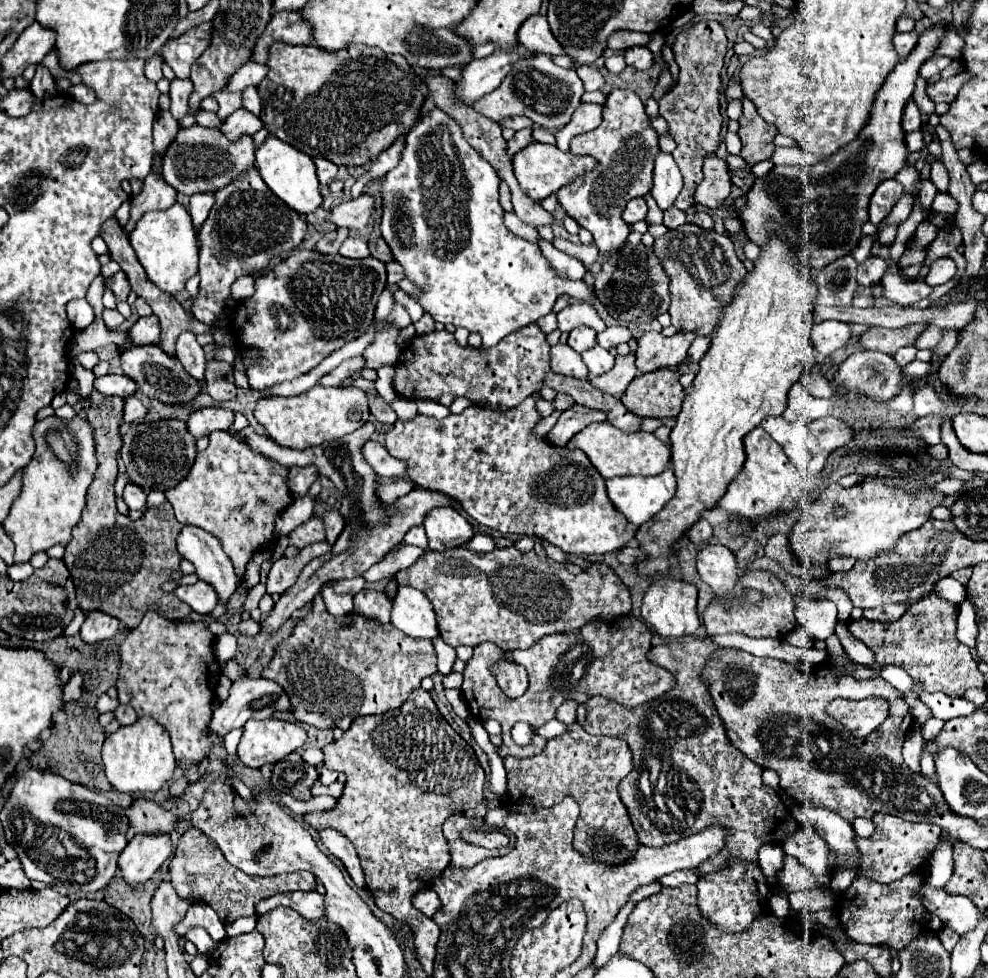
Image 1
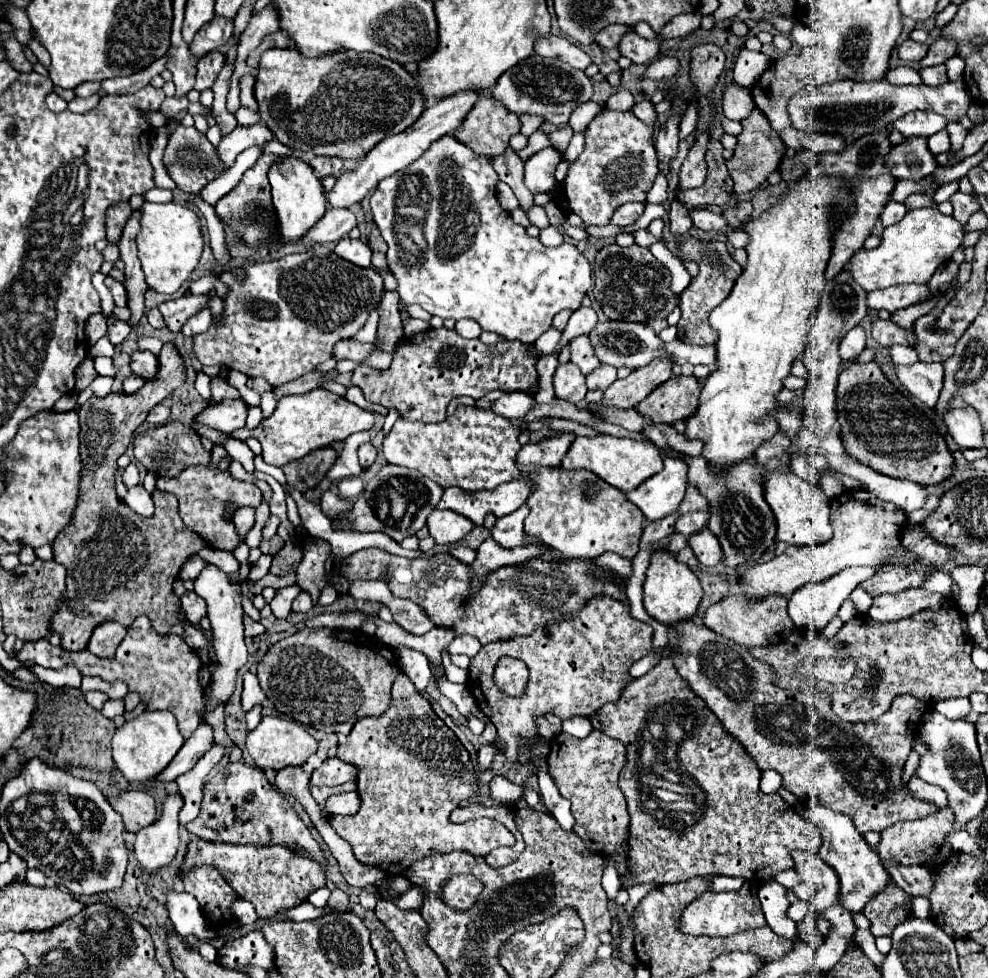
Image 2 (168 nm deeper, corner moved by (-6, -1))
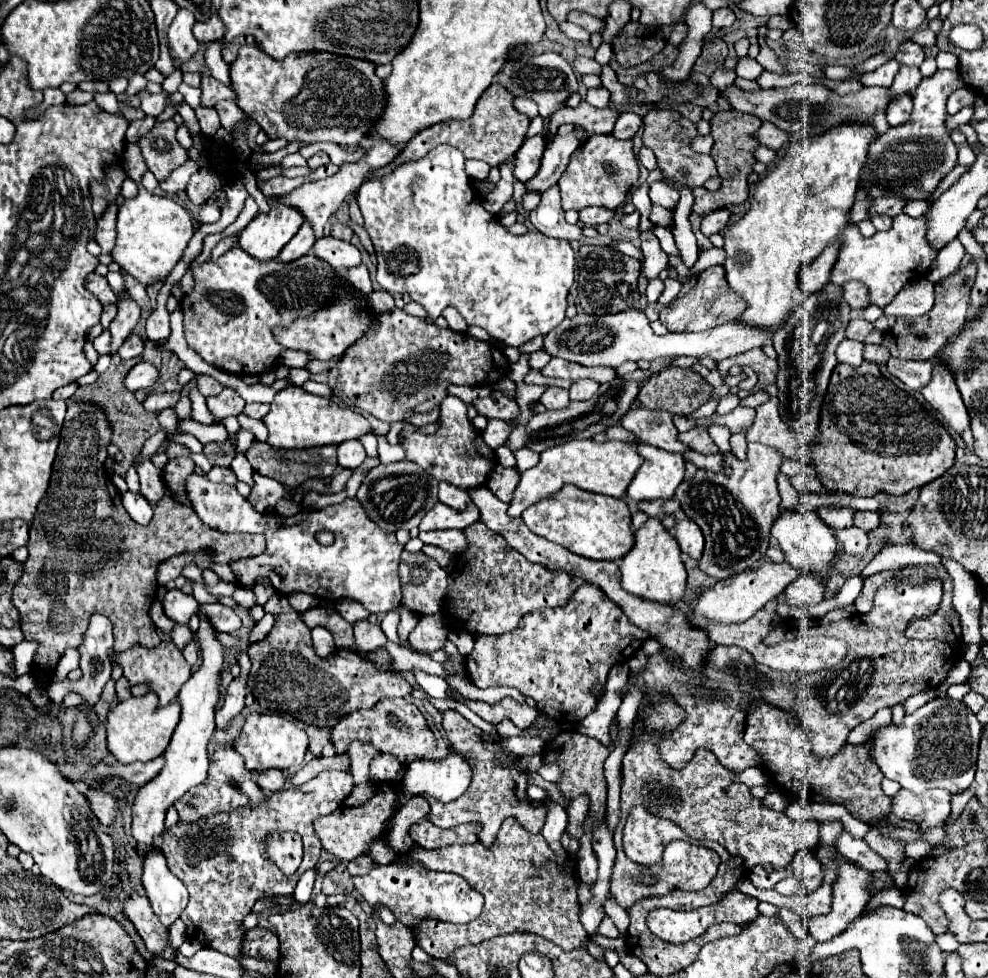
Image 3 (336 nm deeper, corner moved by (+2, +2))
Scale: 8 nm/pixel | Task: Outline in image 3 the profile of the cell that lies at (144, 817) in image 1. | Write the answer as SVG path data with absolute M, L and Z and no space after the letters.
M92 788L86 792L86 798L92 806L92 812L96 814L96 818L104 824L104 826L110 826L114 824L116 816L118 816L118 798L104 792L104 790L98 790L98 788Z

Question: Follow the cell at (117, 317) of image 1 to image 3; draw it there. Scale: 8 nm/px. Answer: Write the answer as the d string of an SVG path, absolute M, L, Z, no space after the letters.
M104 330L98 338L92 340L92 344L94 344L94 348L96 348L100 354L108 354L108 352L110 352L110 332Z

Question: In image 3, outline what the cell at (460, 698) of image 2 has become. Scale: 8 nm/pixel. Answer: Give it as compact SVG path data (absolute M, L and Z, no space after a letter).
M388 612L384 618L382 618L382 630L384 630L384 634L388 636L388 640L390 642L396 642L396 644L400 644L400 646L404 646L404 648L412 648L410 646L410 642L408 640L400 640L400 636L396 636L398 632L396 632L396 626L398 626L398 616L396 614L392 614L392 612Z

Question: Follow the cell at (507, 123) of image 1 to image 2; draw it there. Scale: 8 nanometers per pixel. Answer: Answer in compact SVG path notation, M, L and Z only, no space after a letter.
M480 97L462 121L460 129L454 131L454 137L476 155L496 157L508 149L508 139L520 133L520 129L517 115L496 99Z

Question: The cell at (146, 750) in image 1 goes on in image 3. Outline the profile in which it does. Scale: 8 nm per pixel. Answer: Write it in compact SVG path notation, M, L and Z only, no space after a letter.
M148 692L142 698L128 698L126 702L118 702L112 706L108 712L108 750L114 754L114 758L122 764L132 764L132 762L150 762L166 750L166 744L170 744L170 736L180 720L180 710L178 710L178 698L172 700L172 704L160 708L158 706L158 696L154 692Z

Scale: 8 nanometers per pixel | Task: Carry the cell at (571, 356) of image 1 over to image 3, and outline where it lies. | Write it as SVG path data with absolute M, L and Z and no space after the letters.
M548 386L546 392L542 394L540 402L548 410L560 410L560 408L566 408L566 404L570 404L570 396L568 396L568 390L562 390L562 388L556 388L556 386Z

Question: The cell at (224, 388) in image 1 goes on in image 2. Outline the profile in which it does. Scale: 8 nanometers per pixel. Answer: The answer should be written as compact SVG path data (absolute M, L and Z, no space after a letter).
M214 377L212 383L210 383L210 387L212 387L212 401L214 403L218 403L222 399L238 399L240 397L240 393L232 385L228 385L226 379Z

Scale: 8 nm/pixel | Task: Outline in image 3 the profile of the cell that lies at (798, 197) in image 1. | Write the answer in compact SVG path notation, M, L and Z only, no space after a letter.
M832 242L814 262L810 262L806 268L800 270L800 286L804 294L814 294L822 290L822 286L830 278L836 258L838 258L838 242Z

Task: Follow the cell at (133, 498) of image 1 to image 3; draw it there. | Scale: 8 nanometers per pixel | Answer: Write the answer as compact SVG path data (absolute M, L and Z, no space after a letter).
M124 492L122 494L122 504L130 518L138 524L148 524L152 518L152 506L150 502L140 494L140 492Z

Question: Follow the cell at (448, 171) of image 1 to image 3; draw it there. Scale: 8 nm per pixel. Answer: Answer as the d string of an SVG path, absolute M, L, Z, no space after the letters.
M440 144L422 160L400 164L378 180L368 180L362 186L384 186L374 194L358 192L358 206L364 216L376 256L378 256L378 284L388 292L408 294L422 304L430 318L442 316L448 306L454 306L470 326L484 328L494 340L508 346L522 346L538 334L550 332L566 316L566 298L576 280L574 250L568 240L558 240L532 230L530 234L512 234L496 216L480 206L478 192L470 184L464 170L466 158L458 148Z

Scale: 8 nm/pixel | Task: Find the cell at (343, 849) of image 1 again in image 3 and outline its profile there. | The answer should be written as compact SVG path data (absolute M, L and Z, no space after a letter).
M266 770L266 772L260 772L256 776L256 782L262 790L270 790L270 792L278 792L284 788L284 784L288 782L288 776L282 772L282 770Z

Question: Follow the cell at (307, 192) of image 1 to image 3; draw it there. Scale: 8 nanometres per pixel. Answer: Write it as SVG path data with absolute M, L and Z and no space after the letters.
M268 196L266 202L270 210L258 212L240 232L240 248L258 260L276 258L304 222L304 216L290 204L282 204L280 196Z

